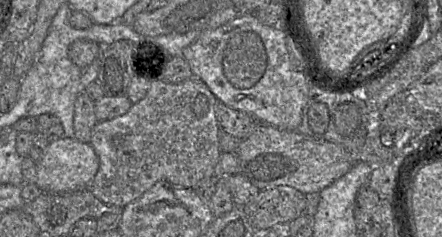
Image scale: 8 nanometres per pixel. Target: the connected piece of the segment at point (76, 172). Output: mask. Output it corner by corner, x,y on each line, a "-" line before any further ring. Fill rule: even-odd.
63,137
49,143
44,156
37,162
36,184
42,193
67,193
88,188
99,168
99,158
90,143

